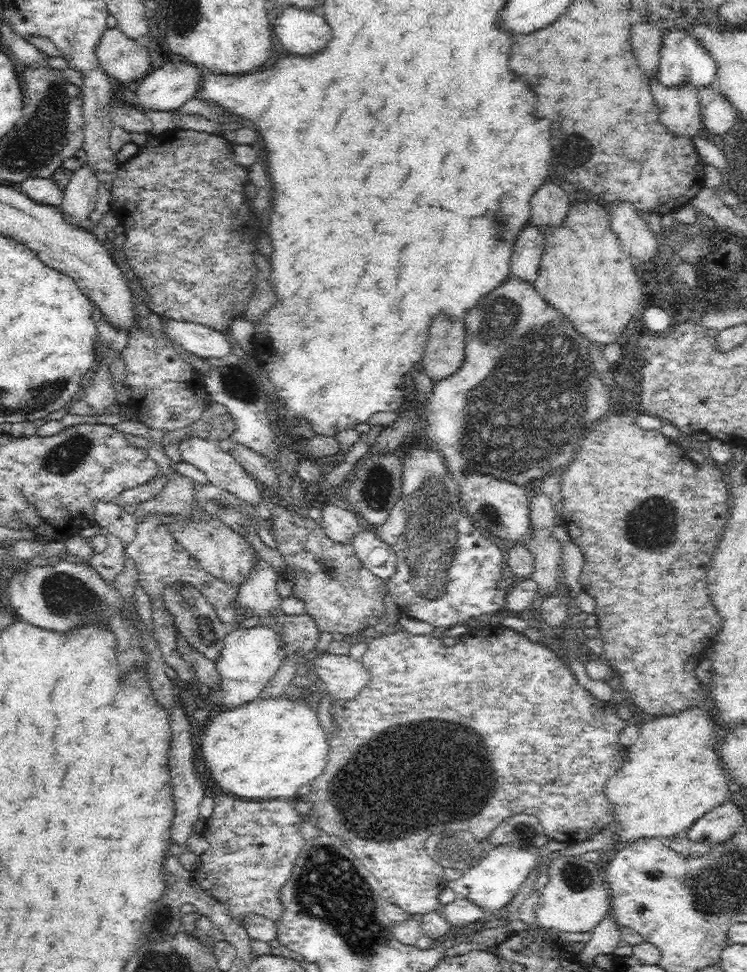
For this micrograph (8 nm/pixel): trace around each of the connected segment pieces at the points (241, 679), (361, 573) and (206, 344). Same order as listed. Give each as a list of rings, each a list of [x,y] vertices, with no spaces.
[[[258,624],[244,629],[236,625],[232,628],[224,640],[218,662],[214,663],[220,676],[219,709],[232,709],[256,701],[260,692],[276,676],[283,660],[281,642],[272,626]]]
[[[269,503],[269,506],[272,513],[273,539],[286,564],[283,575],[292,581],[292,596],[304,601],[306,612],[314,619],[316,628],[321,633],[341,632],[348,638],[349,635],[364,630],[377,617],[386,614],[384,596],[387,593],[387,579],[376,576],[362,564],[362,561],[356,557],[352,542],[334,542],[328,538],[318,522],[312,522],[312,516],[300,518],[296,512],[286,510],[278,504]]]
[[[161,317],[163,332],[178,342],[186,352],[200,358],[220,358],[230,353],[232,345],[222,331],[195,322],[182,322]]]

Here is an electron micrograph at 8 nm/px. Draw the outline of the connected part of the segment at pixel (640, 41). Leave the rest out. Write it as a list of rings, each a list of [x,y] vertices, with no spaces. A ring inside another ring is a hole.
[[[643,21],[632,26],[632,48],[638,64],[648,76],[656,78],[660,64],[660,48],[664,31],[654,23]]]

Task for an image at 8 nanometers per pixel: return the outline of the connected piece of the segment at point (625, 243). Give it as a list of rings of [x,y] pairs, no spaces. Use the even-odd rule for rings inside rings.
[[[632,203],[607,205],[612,231],[620,239],[621,245],[634,258],[648,262],[656,258],[660,251],[656,235],[640,217],[640,212]]]

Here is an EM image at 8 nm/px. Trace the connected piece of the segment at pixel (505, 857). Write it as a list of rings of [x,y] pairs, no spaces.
[[[515,844],[487,845],[478,863],[472,865],[459,879],[446,881],[445,886],[451,888],[458,897],[466,897],[485,909],[487,915],[493,916],[500,908],[510,904],[529,872],[538,863],[538,857],[548,850],[546,848],[522,848]]]

